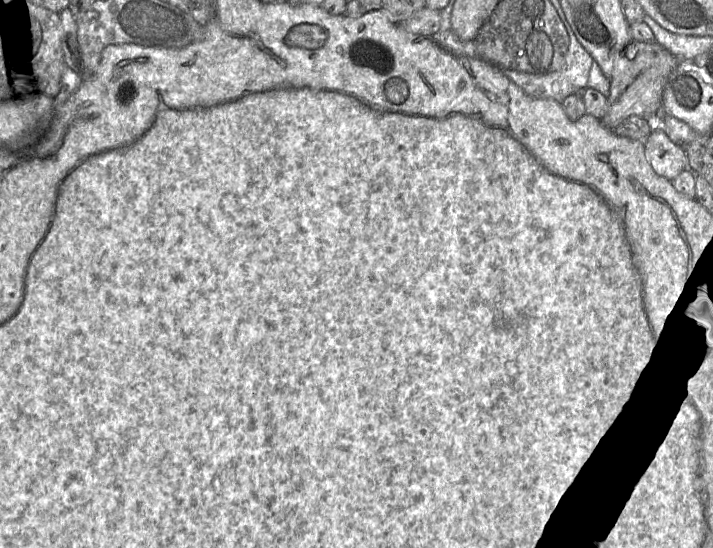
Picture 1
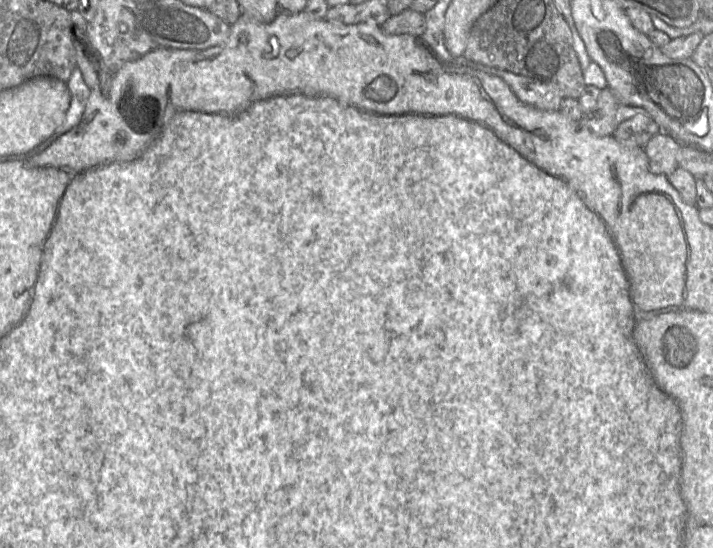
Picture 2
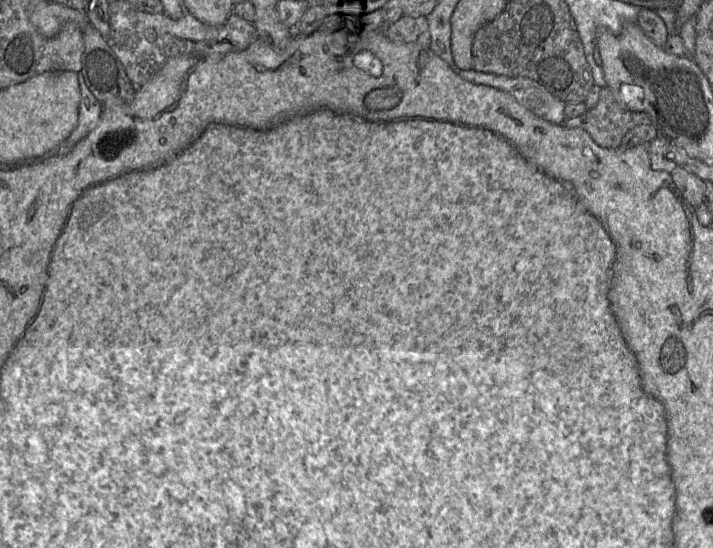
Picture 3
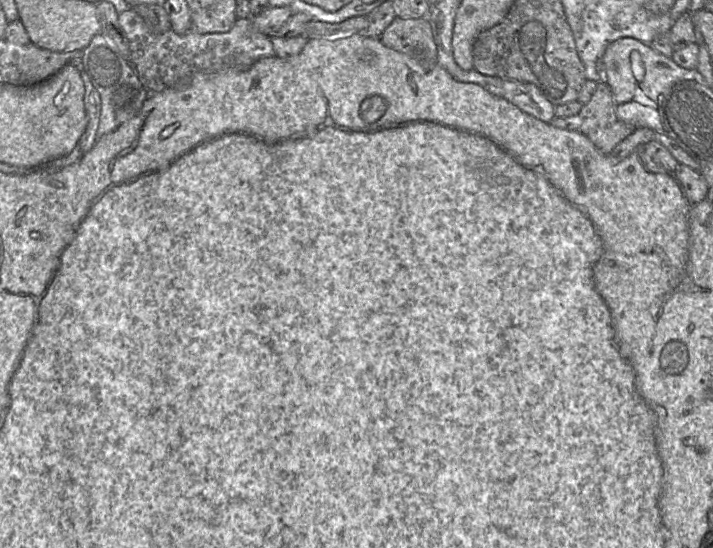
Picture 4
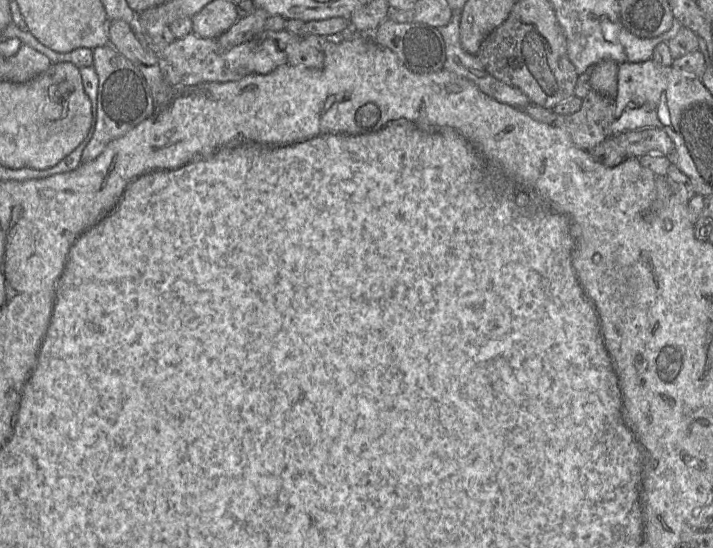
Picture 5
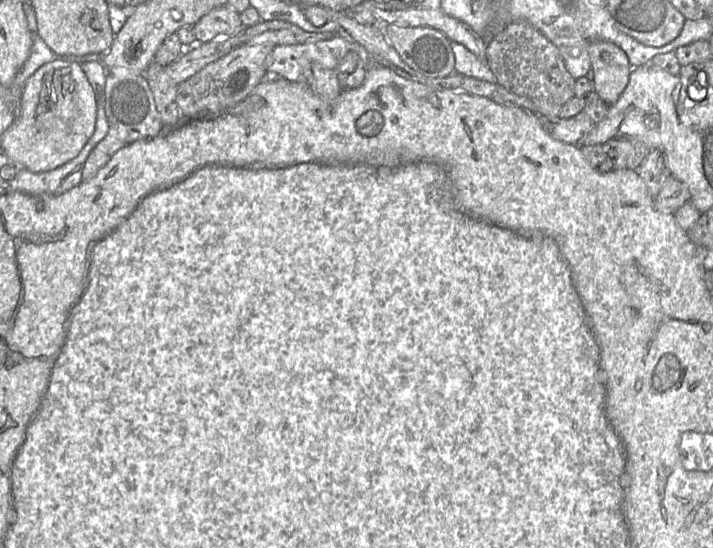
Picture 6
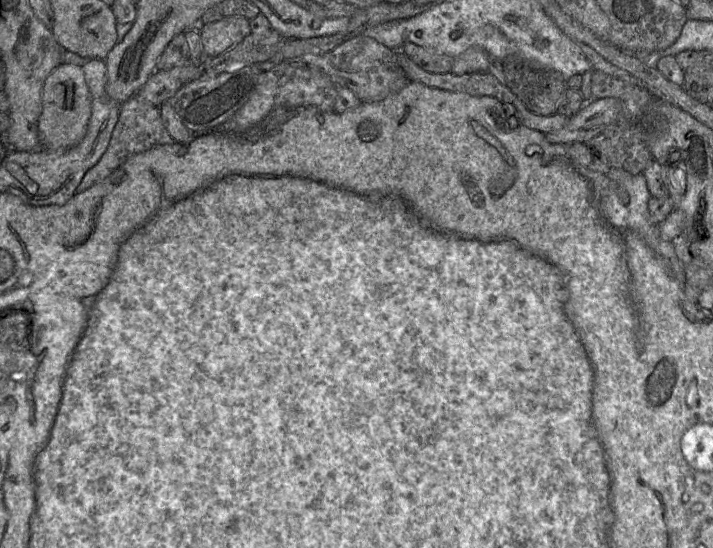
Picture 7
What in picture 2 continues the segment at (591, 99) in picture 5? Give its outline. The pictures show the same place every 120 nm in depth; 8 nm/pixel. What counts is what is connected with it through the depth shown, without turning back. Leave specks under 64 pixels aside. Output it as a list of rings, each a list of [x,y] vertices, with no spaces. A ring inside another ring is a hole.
[[[610,88],[601,89],[595,109],[578,122],[596,136],[611,136],[624,121],[636,115],[648,115],[640,107],[621,104]]]

